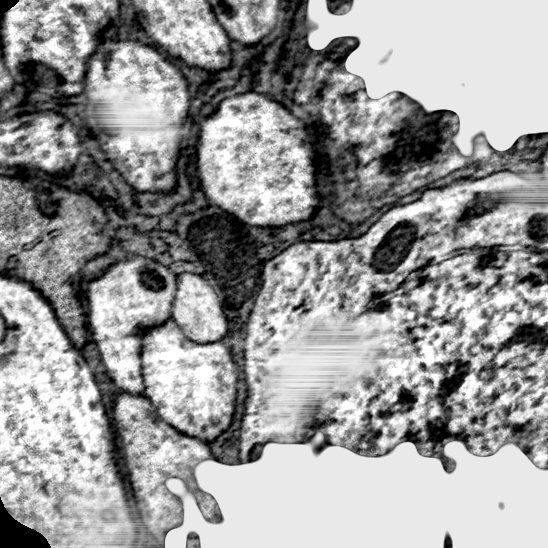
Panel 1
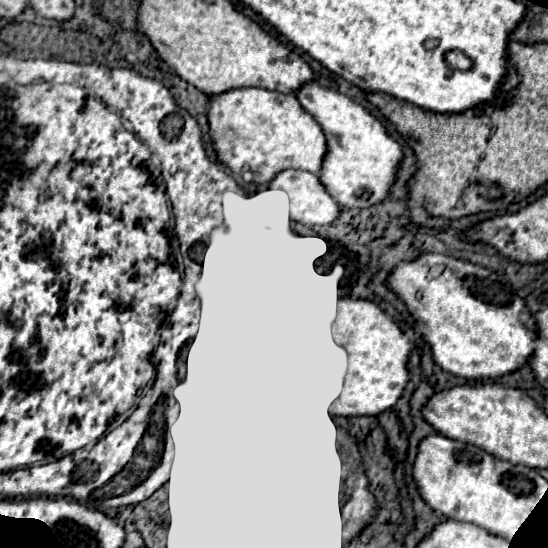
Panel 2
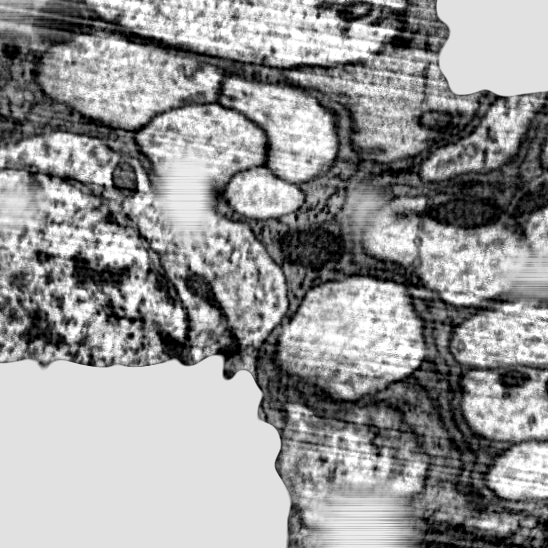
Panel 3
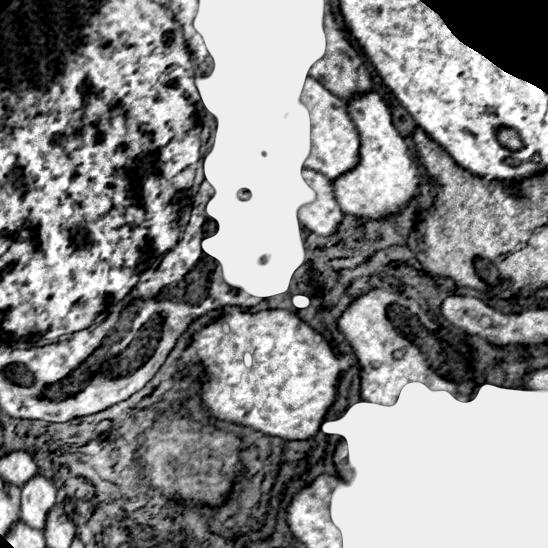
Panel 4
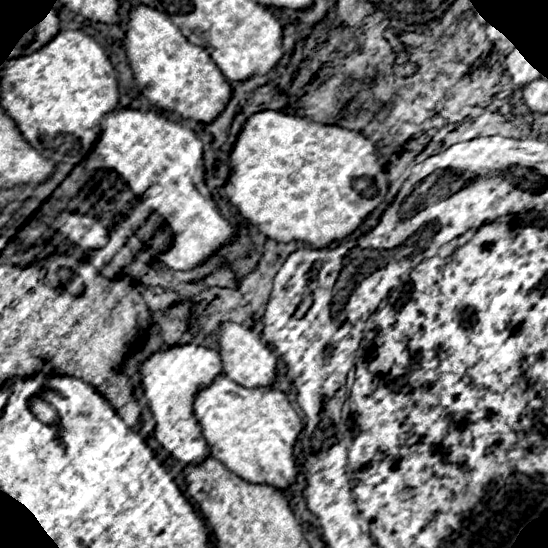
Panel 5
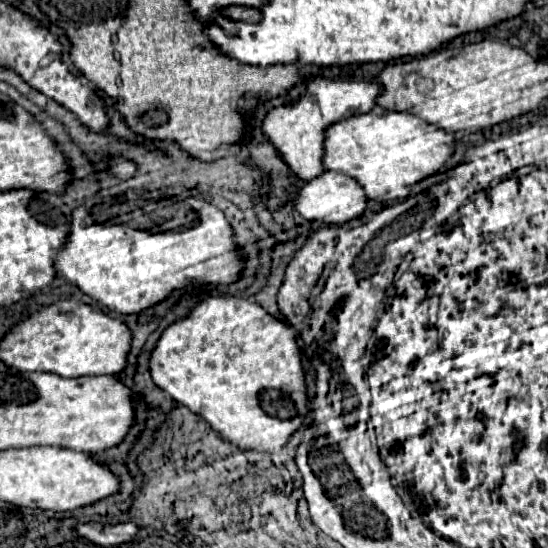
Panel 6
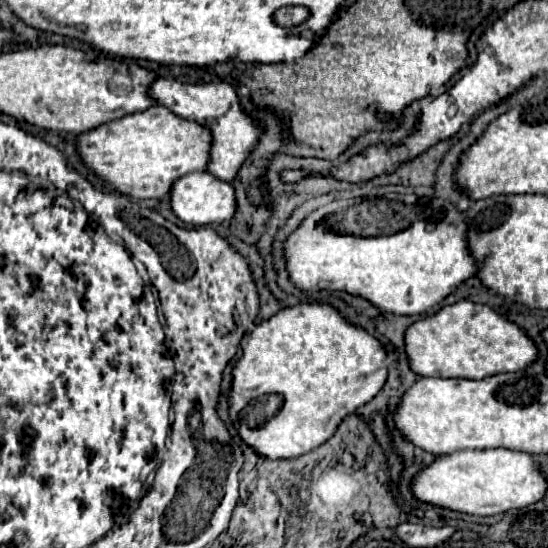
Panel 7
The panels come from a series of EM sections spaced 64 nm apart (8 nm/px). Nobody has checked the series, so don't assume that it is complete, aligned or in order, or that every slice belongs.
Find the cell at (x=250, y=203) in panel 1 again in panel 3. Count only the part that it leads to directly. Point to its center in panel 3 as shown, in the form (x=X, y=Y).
(x=355, y=336)

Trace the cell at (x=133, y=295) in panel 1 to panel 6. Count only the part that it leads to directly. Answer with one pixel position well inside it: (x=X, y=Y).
(x=296, y=130)

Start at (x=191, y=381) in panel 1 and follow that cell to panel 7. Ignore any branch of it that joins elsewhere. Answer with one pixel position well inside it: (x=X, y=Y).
(x=143, y=155)

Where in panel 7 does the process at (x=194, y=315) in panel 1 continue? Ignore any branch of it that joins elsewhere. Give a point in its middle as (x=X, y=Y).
(x=202, y=198)

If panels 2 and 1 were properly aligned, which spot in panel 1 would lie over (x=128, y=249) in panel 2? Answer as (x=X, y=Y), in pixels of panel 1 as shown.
(x=376, y=382)

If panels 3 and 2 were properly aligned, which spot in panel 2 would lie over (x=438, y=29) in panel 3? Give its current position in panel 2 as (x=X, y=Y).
(x=514, y=102)

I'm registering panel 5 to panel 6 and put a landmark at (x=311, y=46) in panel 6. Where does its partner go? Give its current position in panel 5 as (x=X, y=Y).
(x=132, y=457)

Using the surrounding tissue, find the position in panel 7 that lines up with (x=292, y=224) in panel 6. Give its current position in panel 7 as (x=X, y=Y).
(x=255, y=224)

